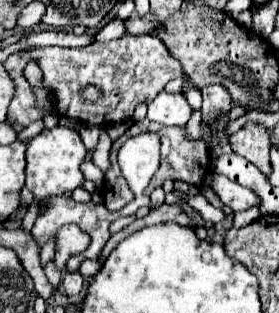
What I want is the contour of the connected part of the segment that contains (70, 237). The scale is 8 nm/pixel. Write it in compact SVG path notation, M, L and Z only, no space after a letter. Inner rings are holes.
M67 224L57 234L57 250L55 250L55 266L57 270L65 270L67 258L83 252L89 246L89 236L81 232L75 224Z

